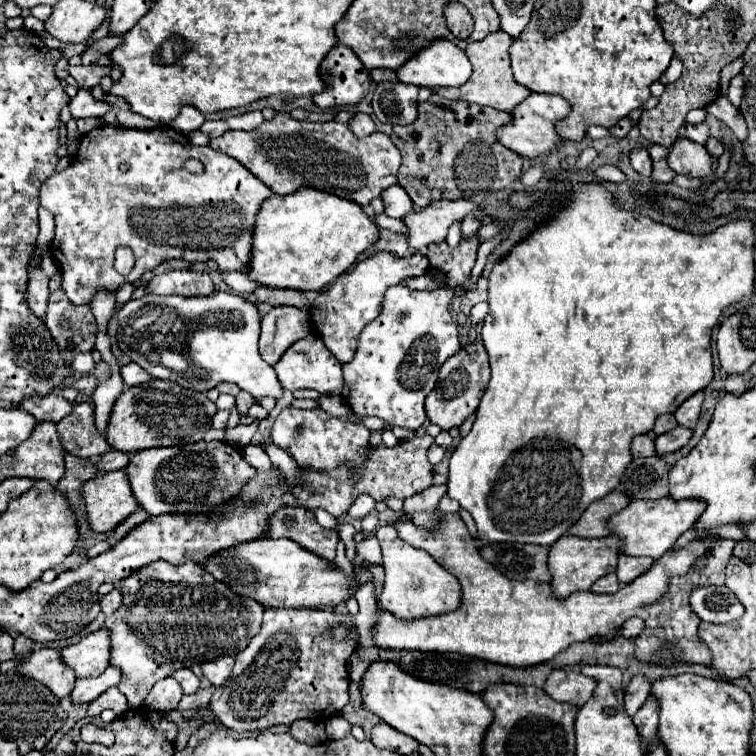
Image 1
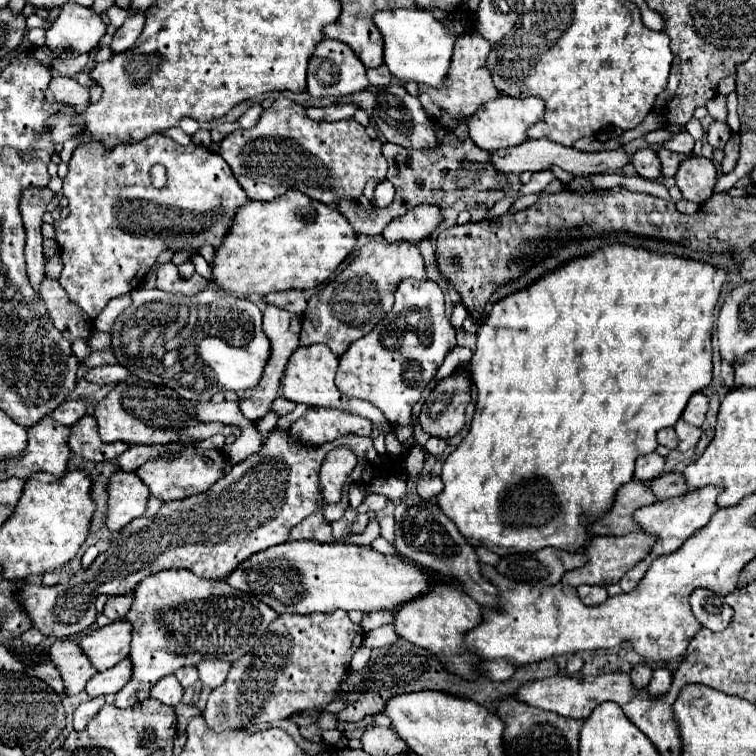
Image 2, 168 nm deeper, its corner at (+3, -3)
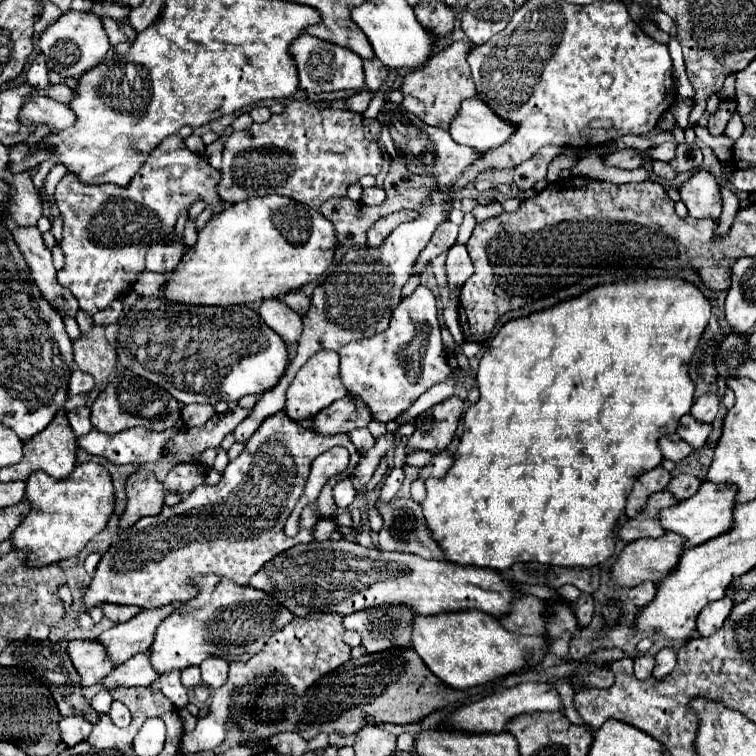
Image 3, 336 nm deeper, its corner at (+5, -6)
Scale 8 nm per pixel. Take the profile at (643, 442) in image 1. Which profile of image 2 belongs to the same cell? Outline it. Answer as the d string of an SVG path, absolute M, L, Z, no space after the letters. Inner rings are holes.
M649 453L641 455L635 463L635 477L641 481L651 481L663 473L665 459L659 453Z

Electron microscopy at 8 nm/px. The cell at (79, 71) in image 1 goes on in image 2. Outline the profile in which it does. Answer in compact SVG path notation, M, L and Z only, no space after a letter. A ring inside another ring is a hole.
M55 75L49 83L45 97L47 101L63 101L67 105L73 105L77 111L85 111L89 105L89 87L81 85L73 77Z

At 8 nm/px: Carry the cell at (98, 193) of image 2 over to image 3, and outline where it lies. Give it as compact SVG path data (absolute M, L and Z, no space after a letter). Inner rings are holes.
M177 134L165 138L157 146L157 152L153 152L153 156L149 156L149 160L139 168L129 186L87 186L77 184L73 176L65 176L55 190L55 200L63 218L61 250L65 254L65 266L57 272L57 282L77 298L79 308L87 314L107 308L121 290L133 286L135 276L145 268L145 252L149 244L161 240L161 236L167 236L167 232L173 232L177 216L183 208L197 200L207 200L215 212L223 210L223 202L217 196L217 184L219 172L201 154L193 154Z

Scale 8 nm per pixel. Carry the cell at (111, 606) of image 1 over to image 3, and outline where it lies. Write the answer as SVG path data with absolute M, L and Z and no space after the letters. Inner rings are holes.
M109 602L101 604L101 608L103 608L103 614L109 620L113 620L113 624L127 622L127 620L131 620L133 616L137 616L141 612L141 608L137 608L137 606L119 606L119 604L109 604Z

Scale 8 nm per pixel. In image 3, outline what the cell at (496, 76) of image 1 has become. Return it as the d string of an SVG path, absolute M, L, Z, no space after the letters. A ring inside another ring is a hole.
M453 42L445 50L433 54L423 68L417 68L417 70L405 74L405 78L399 86L399 90L403 94L403 102L401 102L403 108L407 112L413 112L415 116L419 116L425 124L447 130L453 116L457 114L457 108L461 106L461 102L465 98L477 96L475 84L471 80L471 70L467 64L467 52L469 52L469 44Z

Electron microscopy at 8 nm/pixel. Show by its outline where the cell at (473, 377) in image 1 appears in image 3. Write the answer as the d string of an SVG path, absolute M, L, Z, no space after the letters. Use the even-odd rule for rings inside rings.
M451 396L449 400L429 408L415 418L415 432L409 436L407 446L411 450L441 452L455 436L459 416L463 412L463 400Z

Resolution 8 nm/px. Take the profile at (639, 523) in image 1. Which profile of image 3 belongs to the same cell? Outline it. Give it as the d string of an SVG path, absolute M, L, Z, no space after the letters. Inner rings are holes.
M703 482L699 492L667 510L661 512L661 524L669 532L677 532L687 538L685 548L699 546L715 536L721 536L723 532L729 532L733 528L733 508L735 508L735 496L737 496L737 486L733 484L713 484L713 482Z

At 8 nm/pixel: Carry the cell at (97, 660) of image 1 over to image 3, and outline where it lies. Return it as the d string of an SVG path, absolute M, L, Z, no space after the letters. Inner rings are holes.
M177 604L161 606L155 610L143 610L139 616L125 624L115 624L111 630L105 630L99 636L99 642L107 648L109 658L115 664L123 664L131 656L139 652L147 652L153 644L153 636L157 626L173 614Z

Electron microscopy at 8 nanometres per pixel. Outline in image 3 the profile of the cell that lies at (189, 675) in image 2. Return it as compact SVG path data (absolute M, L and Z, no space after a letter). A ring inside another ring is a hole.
M185 668L181 672L181 682L185 684L185 688L195 688L201 684L201 670L199 668Z

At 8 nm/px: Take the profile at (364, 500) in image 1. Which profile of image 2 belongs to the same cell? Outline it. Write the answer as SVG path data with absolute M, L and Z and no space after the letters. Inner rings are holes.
M353 483L349 487L349 505L351 505L351 509L357 509L363 503L363 499L365 499L365 489L361 485Z

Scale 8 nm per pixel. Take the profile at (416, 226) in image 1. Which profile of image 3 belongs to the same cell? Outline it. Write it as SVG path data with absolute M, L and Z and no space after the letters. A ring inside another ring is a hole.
M401 210L401 212L393 212L393 214L389 214L389 216L377 220L377 222L367 230L367 246L373 248L373 246L381 244L381 242L393 232L393 228L397 228L397 226L403 224L403 222L413 220L415 216L417 216L415 210Z

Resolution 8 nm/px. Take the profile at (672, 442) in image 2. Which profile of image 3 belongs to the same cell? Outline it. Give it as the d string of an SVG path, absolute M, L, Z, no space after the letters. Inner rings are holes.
M669 434L669 436L663 436L659 440L659 446L661 446L661 452L667 460L673 460L673 462L681 462L685 460L687 456L693 454L693 448L679 436L679 434Z

